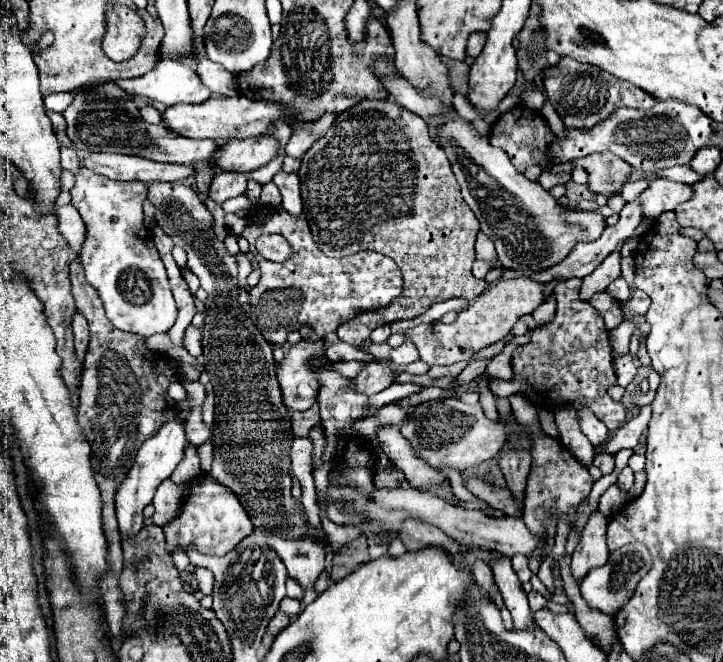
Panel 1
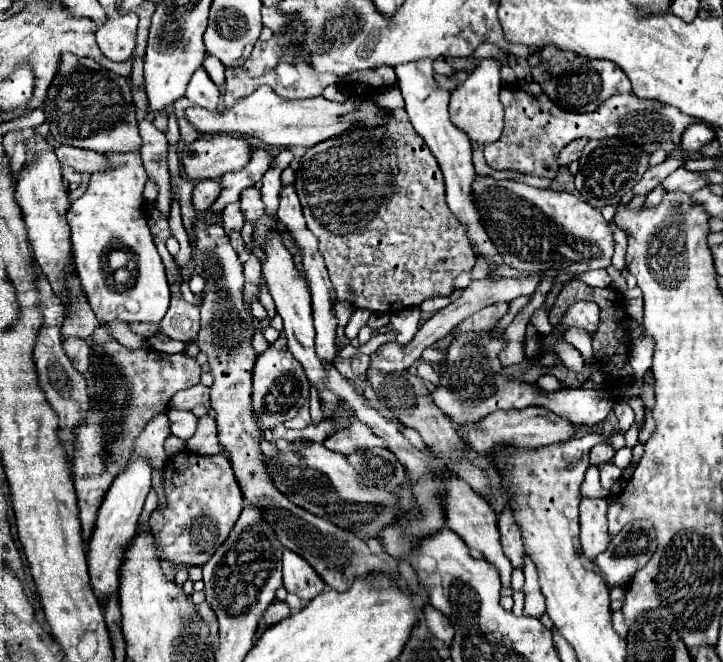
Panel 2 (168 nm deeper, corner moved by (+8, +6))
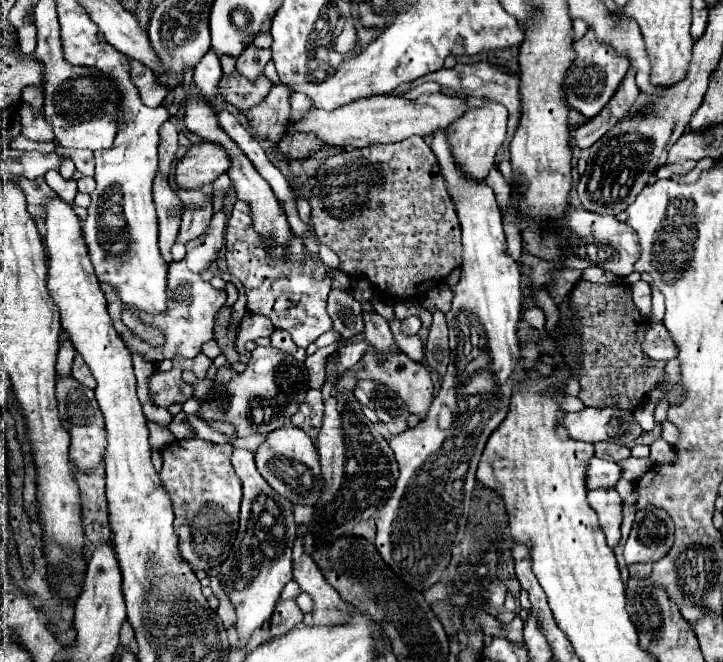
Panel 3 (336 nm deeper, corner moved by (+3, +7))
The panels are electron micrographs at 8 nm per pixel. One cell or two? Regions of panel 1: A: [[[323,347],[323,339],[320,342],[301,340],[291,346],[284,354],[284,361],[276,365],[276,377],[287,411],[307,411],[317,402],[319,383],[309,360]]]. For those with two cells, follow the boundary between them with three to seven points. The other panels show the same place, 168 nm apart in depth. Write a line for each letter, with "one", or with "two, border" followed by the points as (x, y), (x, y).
A: one

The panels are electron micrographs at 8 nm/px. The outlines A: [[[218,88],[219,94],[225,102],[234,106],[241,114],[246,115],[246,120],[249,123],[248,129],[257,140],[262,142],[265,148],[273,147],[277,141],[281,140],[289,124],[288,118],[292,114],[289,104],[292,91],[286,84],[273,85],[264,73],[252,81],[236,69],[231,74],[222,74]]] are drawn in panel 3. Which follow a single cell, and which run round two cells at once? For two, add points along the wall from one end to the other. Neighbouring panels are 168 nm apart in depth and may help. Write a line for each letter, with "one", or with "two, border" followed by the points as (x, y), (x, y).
A: two, border (273, 85), (266, 95), (256, 105), (252, 106), (246, 114)

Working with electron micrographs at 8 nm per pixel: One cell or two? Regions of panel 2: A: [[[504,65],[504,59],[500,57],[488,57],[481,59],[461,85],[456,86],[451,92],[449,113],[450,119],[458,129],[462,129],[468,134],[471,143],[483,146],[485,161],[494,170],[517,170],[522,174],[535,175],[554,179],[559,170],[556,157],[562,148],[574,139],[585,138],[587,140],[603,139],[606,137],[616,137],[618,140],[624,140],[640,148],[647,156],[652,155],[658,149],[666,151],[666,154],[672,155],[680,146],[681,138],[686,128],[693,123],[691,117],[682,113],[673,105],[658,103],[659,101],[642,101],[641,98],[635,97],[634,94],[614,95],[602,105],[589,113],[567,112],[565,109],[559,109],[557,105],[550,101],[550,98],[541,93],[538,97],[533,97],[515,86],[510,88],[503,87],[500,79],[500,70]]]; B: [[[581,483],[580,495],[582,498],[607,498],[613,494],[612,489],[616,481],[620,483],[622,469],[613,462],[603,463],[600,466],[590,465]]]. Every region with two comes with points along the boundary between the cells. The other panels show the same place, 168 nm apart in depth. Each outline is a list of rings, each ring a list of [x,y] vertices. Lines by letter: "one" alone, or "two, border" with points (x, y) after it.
A: two, border (503, 87), (498, 93), (503, 108), (501, 133), (495, 140), (482, 145)
B: two, border (599, 466), (599, 482), (604, 488), (611, 490)

